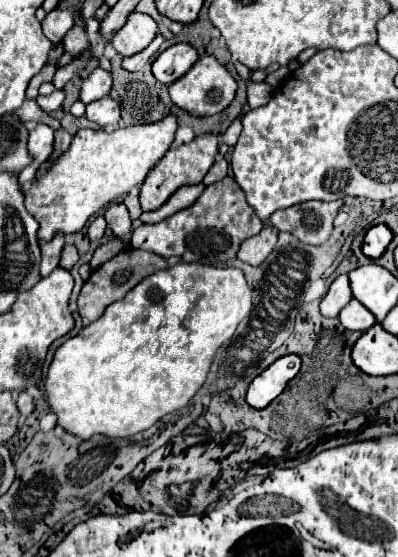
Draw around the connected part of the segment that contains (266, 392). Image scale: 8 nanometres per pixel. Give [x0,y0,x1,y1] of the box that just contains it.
[247,355,301,409]

